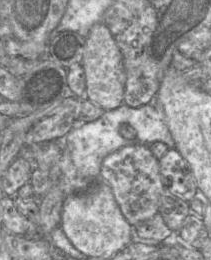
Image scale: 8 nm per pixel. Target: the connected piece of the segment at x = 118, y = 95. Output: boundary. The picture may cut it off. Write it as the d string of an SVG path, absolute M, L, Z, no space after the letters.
M103 23L94 24L85 38L84 55L81 65L86 76L85 97L104 109L116 109L124 103L126 74L122 54L110 30Z

